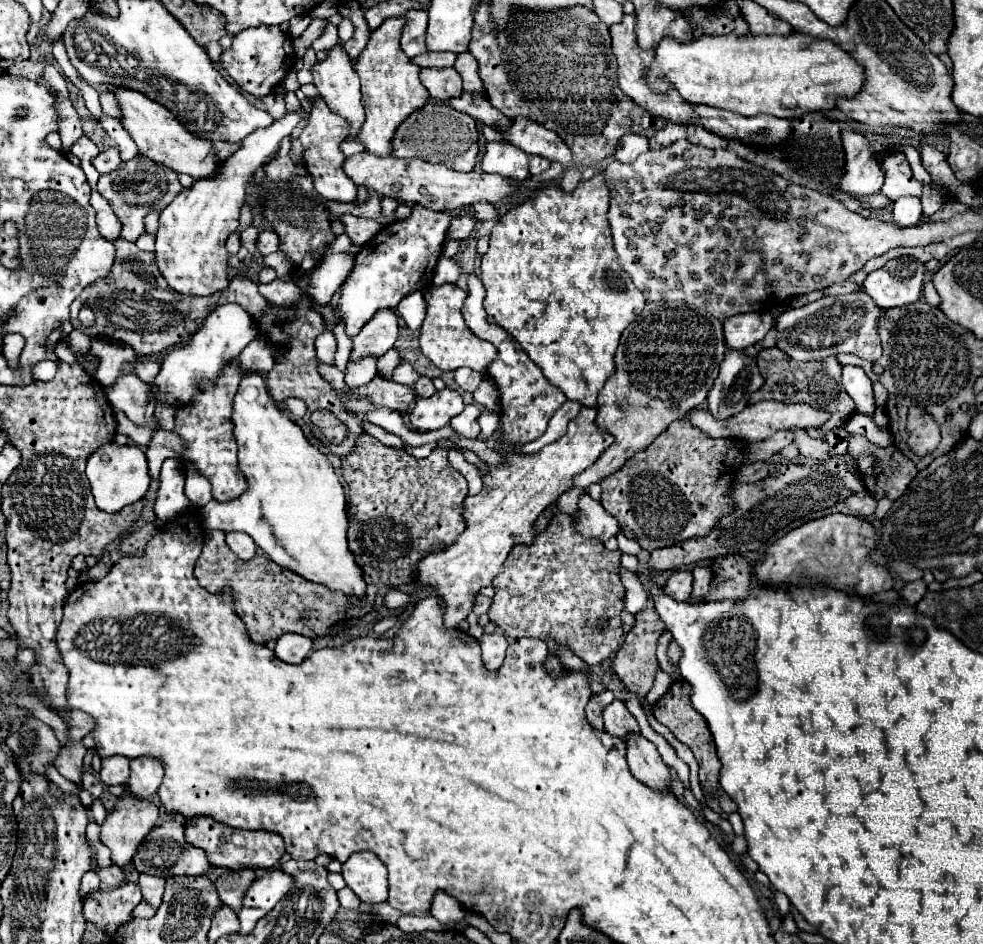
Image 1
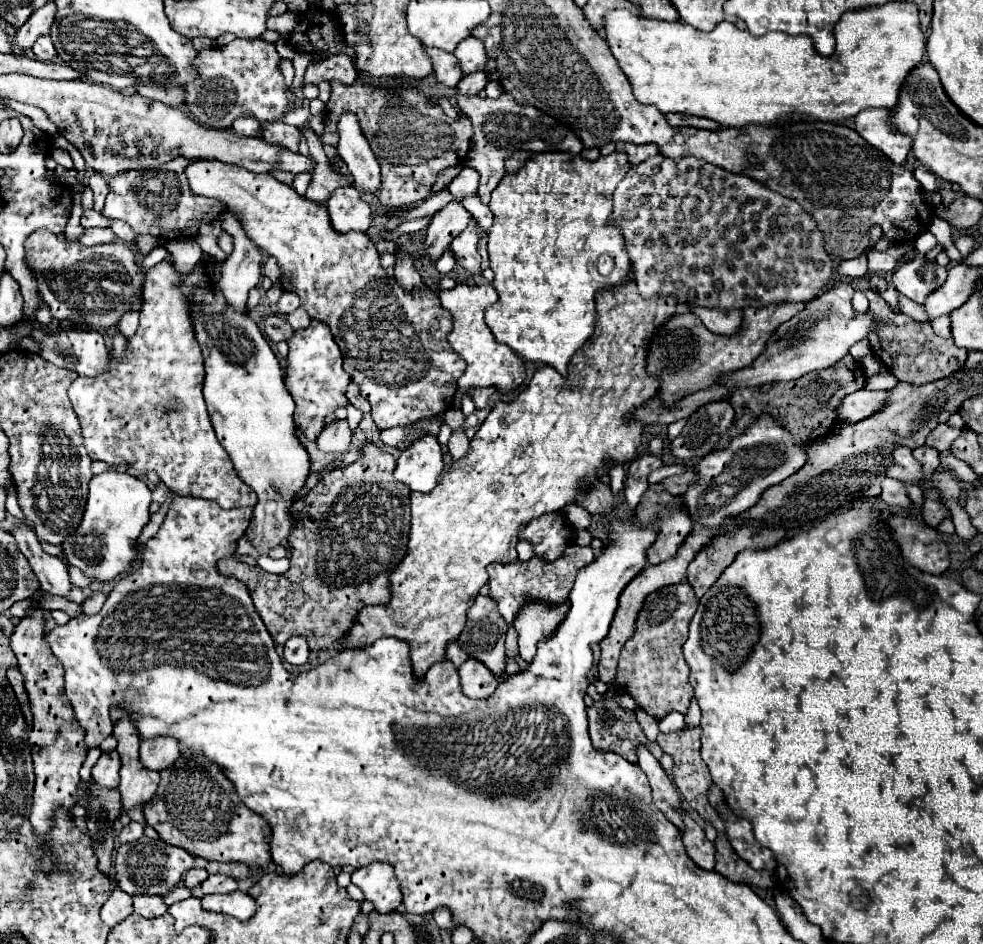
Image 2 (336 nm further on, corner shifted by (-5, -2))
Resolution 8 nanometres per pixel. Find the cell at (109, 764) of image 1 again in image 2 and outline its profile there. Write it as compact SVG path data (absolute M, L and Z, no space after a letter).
M115 750L103 752L97 764L93 766L91 778L101 786L101 788L117 788L119 786L119 766L121 758Z

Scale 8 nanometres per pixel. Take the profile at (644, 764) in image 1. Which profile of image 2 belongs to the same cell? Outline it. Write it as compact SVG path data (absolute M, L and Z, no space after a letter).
M687 810L681 812L681 818L685 822L685 830L683 830L683 844L685 844L685 850L689 854L689 858L705 868L705 870L713 870L715 866L715 846L713 842L707 840L703 828L689 816Z

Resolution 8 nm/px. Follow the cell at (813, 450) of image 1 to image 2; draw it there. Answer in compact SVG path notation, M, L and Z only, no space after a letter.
M883 478L883 484L881 484L883 492L881 492L881 500L889 506L907 506L911 500L903 488L903 484L899 480L893 480L893 478Z

